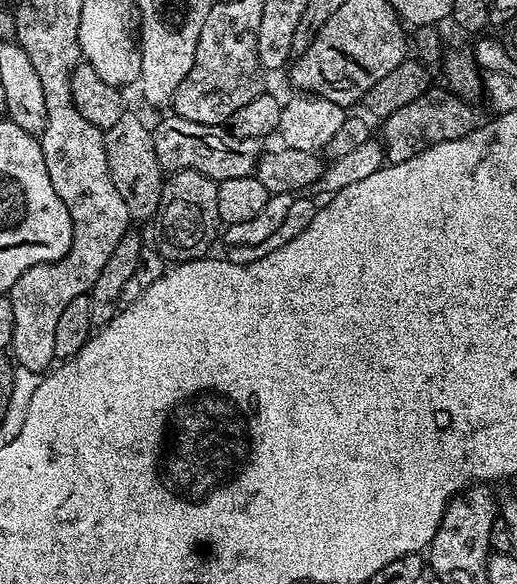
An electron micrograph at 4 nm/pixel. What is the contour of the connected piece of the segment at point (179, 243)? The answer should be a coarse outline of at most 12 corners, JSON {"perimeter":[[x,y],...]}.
{"perimeter":[[169,173],[160,189],[160,255],[205,257],[218,238],[218,183]]}

